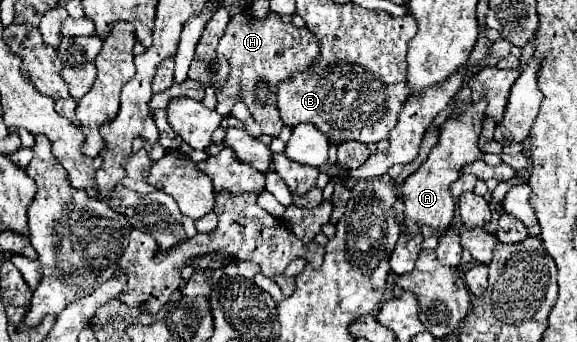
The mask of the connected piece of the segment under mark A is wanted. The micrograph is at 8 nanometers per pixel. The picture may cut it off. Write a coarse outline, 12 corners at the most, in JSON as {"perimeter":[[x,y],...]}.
{"perimeter":[[487,100],[449,116],[427,160],[401,186],[407,232],[443,232],[449,186],[483,160]]}

